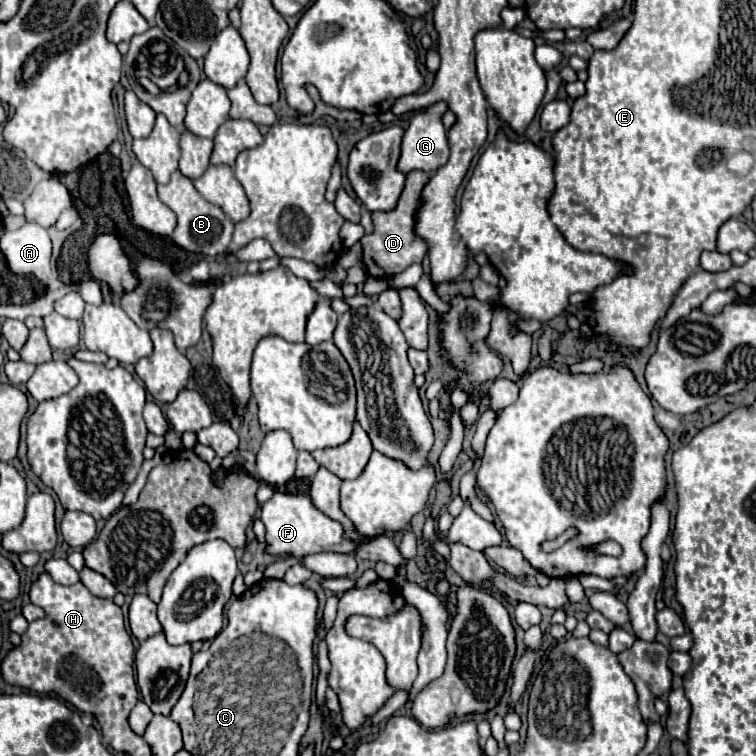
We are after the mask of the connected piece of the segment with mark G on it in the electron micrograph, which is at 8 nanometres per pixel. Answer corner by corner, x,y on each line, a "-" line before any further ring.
446,103
430,105
426,113
414,115
408,121
402,147
400,147
400,159
398,159
398,171
410,173
410,171
424,171
434,173
448,161
448,141
446,141
446,129
440,121
440,115
444,113

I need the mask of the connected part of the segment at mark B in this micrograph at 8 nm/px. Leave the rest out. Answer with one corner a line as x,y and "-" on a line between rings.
176,171
170,179
170,183
166,185
158,185
158,197
162,203
166,203
178,217
178,227
172,233
172,239
176,245
192,251
192,253
202,253
202,255
222,255
230,241
232,241
232,229
234,223
222,213
220,207
204,201
200,197
200,193
194,189
192,181
188,177
184,177
180,171

